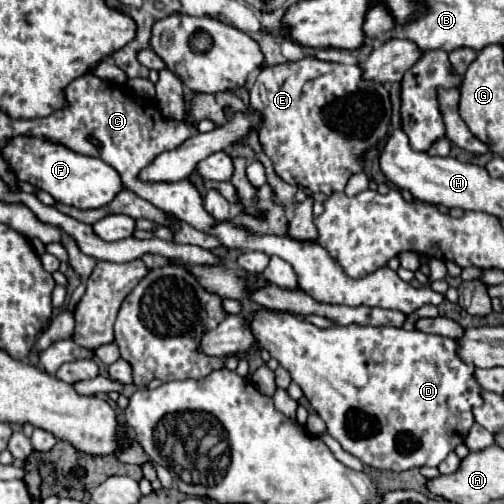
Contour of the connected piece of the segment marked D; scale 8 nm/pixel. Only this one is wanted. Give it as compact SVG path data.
M256 311L250 321L258 345L268 349L300 385L310 405L324 419L328 433L344 451L374 469L408 471L414 467L438 467L458 443L466 439L466 429L474 423L472 407L482 405L480 385L474 381L474 365L458 361L450 337L406 331L396 327L330 327L318 329L292 313Z

